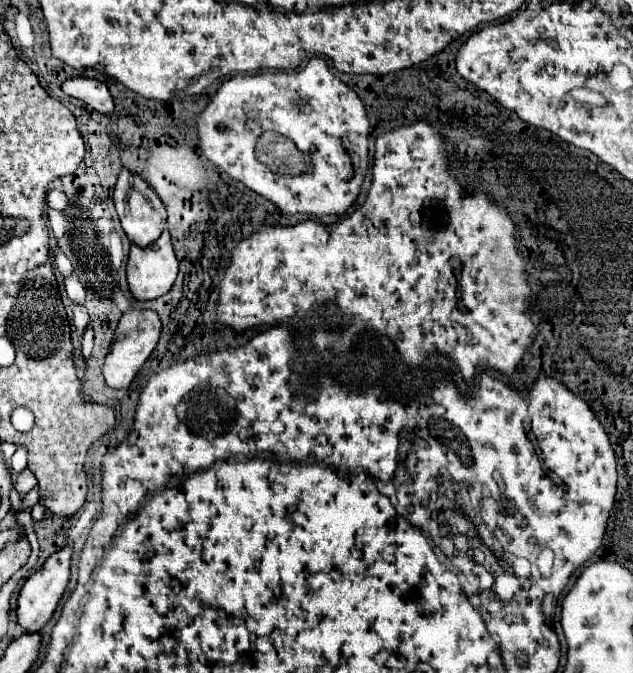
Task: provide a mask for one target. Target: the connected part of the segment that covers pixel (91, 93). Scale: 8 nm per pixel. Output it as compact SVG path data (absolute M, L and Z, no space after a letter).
M72 77L62 83L62 91L70 97L82 99L86 105L90 105L98 113L112 113L114 109L114 101L108 87L98 79Z

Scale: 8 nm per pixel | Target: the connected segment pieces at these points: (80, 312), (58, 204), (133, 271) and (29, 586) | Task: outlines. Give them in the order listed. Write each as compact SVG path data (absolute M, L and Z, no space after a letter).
M72 307L74 309L74 325L76 325L76 333L78 333L78 337L82 337L84 335L84 331L86 331L86 327L90 325L90 317L88 317L88 313L86 313L86 309L84 307Z
M52 189L48 193L48 205L56 211L64 211L64 207L68 207L68 195L64 191L58 191L58 189Z
M166 229L152 245L130 247L126 275L132 295L140 301L156 299L170 291L178 275L178 259Z
M64 545L54 555L50 555L46 563L34 575L30 575L24 587L20 589L16 613L18 613L18 623L22 625L24 631L40 631L46 625L46 621L52 617L70 581L70 559L72 559L72 547Z

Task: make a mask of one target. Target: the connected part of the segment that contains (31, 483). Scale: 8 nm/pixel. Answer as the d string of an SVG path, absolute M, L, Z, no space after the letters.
M24 469L22 473L18 473L18 477L16 477L16 483L14 483L14 489L20 493L20 495L26 495L30 489L34 489L36 487L36 477L34 477L34 473L30 471L30 469Z

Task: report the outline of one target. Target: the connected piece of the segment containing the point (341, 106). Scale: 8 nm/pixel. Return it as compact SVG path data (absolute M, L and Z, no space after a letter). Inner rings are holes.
M312 57L308 65L296 71L264 73L264 75L236 75L220 85L212 101L200 113L196 121L196 135L200 149L210 163L224 169L232 179L244 183L248 189L272 201L286 213L308 215L342 215L358 197L362 175L368 165L368 133L370 123L362 101L346 83L332 75L328 63L322 57ZM262 131L278 131L284 137L292 137L296 147L310 157L310 173L298 177L286 177L272 173L254 155L254 143Z

